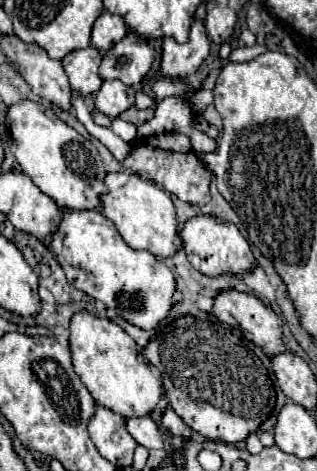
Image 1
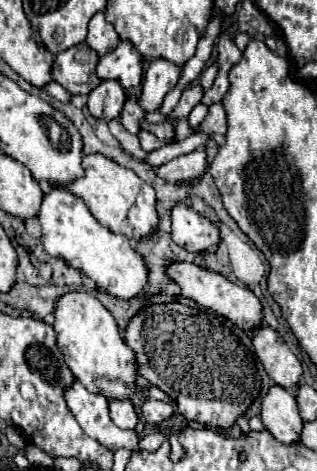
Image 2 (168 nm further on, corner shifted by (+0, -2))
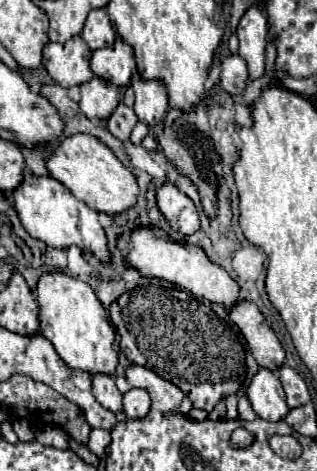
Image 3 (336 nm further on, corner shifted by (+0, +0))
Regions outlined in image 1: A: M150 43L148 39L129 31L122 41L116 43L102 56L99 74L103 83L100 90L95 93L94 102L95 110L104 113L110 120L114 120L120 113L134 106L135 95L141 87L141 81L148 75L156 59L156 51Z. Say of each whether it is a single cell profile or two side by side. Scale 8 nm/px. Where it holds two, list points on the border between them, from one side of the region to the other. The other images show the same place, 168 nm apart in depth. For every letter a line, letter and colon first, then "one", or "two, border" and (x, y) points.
A: two, border (103, 80), (120, 79), (125, 84), (137, 89)

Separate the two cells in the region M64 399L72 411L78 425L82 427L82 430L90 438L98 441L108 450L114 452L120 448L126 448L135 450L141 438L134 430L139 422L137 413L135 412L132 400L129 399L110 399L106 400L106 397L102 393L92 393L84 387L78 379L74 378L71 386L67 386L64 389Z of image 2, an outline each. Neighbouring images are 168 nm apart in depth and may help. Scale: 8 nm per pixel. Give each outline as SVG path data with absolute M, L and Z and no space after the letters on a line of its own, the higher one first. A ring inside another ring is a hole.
M74 378L64 389L64 399L78 425L90 438L114 452L120 448L135 450L141 438L135 430L120 429L109 415L109 400L102 393L92 393Z
M110 399L109 415L112 422L120 429L134 430L139 422L132 400Z

